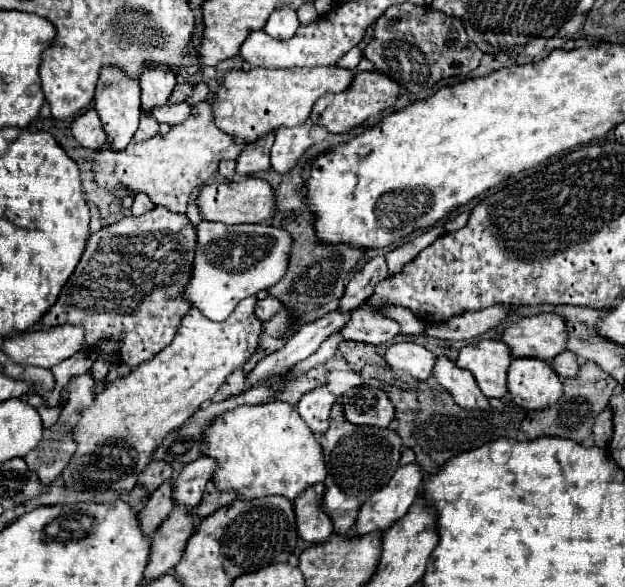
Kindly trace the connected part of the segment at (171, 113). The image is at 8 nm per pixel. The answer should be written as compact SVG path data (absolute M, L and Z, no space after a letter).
M180 102L180 104L174 104L174 106L168 106L168 104L154 106L150 114L152 114L158 122L164 122L164 124L172 126L172 124L178 124L180 120L184 120L184 116L188 116L190 110L192 110L190 104Z

